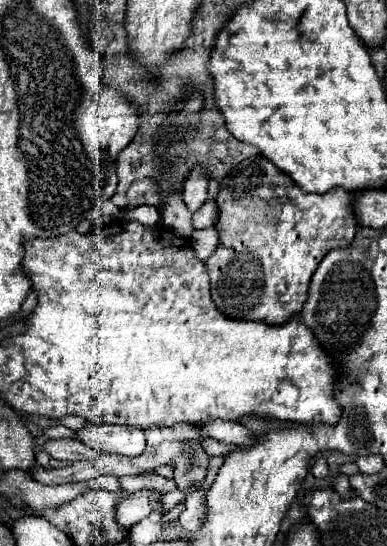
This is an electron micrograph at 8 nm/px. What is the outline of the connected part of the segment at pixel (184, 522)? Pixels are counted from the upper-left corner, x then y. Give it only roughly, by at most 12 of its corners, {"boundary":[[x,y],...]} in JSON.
{"boundary":[[193,490],[185,498],[179,524],[185,530],[201,528],[201,496]]}

